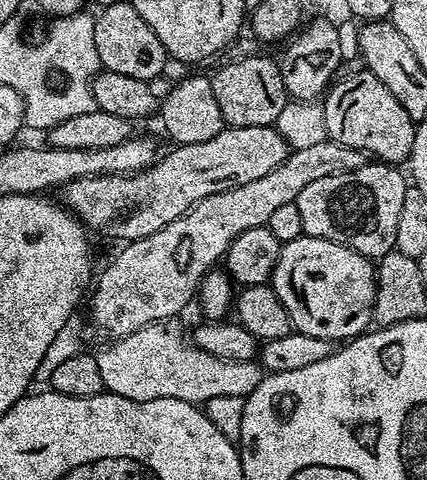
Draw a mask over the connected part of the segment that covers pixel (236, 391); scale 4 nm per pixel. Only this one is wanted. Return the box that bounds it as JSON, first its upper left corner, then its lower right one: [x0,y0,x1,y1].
[95,319,265,442]

